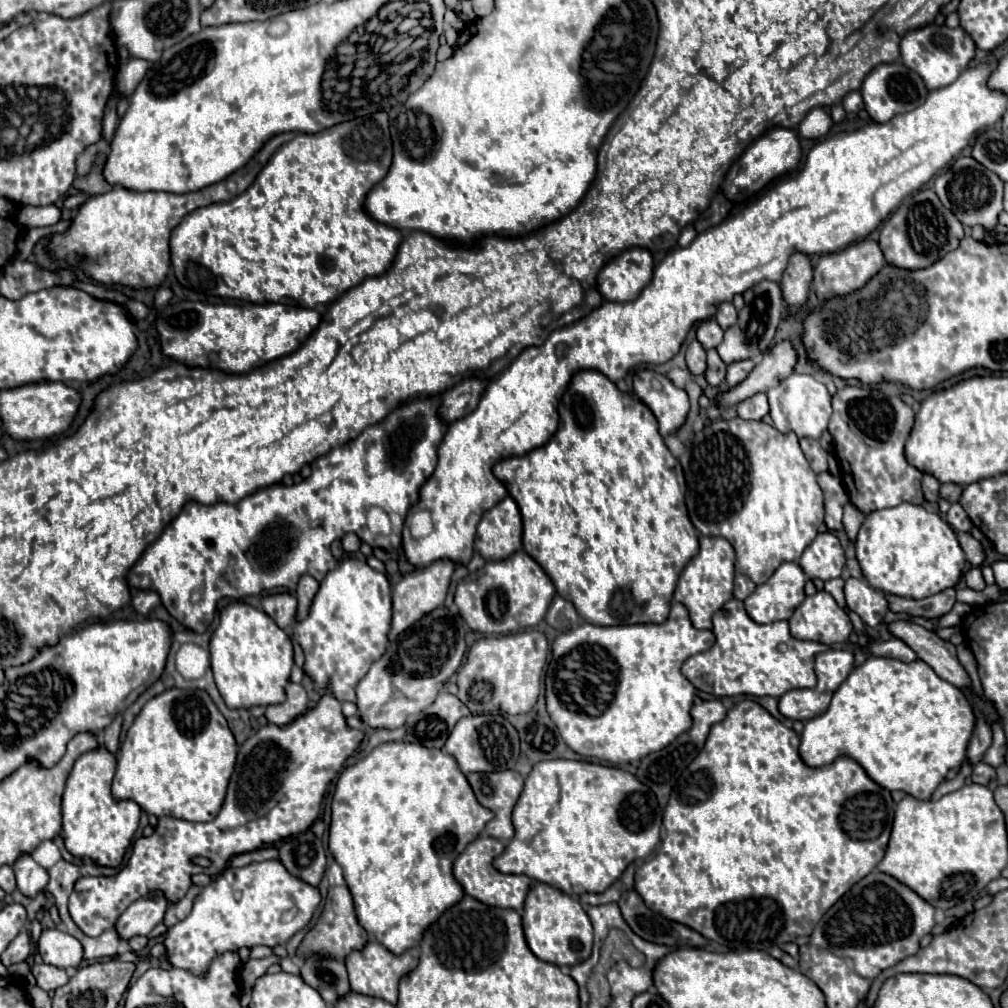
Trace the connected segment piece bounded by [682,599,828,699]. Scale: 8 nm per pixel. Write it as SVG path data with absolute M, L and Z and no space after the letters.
M738 599L726 601L712 617L712 631L716 643L698 655L692 655L682 665L682 675L700 691L716 697L726 695L754 695L754 697L782 697L790 689L814 687L814 655L828 649L814 641L800 641L790 635L788 621L770 625L754 623Z

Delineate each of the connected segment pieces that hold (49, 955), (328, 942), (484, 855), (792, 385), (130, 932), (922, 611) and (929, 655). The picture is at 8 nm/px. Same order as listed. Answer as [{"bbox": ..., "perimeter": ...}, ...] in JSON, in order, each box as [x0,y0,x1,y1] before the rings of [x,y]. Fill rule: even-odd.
[{"bbox":[38,929,82,969],"perimeter":[[[44,929],[38,939],[38,953],[50,965],[68,969],[78,967],[82,961],[82,945],[70,933],[60,929]]]},{"bbox":[298,885,368,959],"perimeter":[[[346,885],[330,887],[324,911],[322,911],[316,927],[308,931],[302,945],[298,947],[298,957],[308,957],[312,953],[318,953],[318,955],[328,955],[328,957],[336,957],[336,959],[342,957],[344,959],[352,949],[362,949],[366,941],[368,941],[368,933],[364,931],[364,927],[356,919],[354,901],[352,901],[348,887]]]},{"bbox":[454,835,532,913],"perimeter":[[[480,835],[476,837],[466,849],[464,853],[458,855],[458,859],[454,861],[454,877],[456,881],[464,887],[464,891],[468,895],[472,895],[474,899],[492,905],[492,907],[508,907],[508,909],[516,909],[518,913],[524,907],[524,899],[528,893],[528,887],[532,883],[530,877],[526,875],[504,875],[500,871],[496,871],[492,867],[492,859],[496,855],[500,855],[504,851],[504,843],[496,837],[488,837],[488,835]]]},{"bbox":[766,373,832,439],"perimeter":[[[792,373],[782,383],[778,383],[776,387],[772,387],[770,391],[766,391],[766,395],[768,395],[768,401],[770,401],[770,417],[774,421],[774,427],[780,433],[794,431],[798,437],[818,439],[826,431],[830,415],[832,415],[830,393],[812,375]]]},{"bbox":[116,893,168,941],"perimeter":[[[152,893],[134,901],[116,921],[118,937],[130,941],[136,935],[150,935],[150,931],[162,921],[168,901],[162,893]]]},{"bbox":[886,589,956,619],"perimeter":[[[946,589],[926,599],[910,599],[886,593],[886,601],[890,603],[890,611],[894,613],[908,613],[910,617],[924,619],[940,619],[956,605],[956,589]]]},{"bbox":[888,619,970,687],"perimeter":[[[902,619],[890,623],[888,631],[892,637],[902,639],[910,649],[914,649],[916,655],[924,663],[928,663],[938,677],[946,679],[956,687],[970,685],[964,667],[956,659],[956,647],[948,641],[942,641],[934,631],[928,631],[918,623],[902,621]]]}]

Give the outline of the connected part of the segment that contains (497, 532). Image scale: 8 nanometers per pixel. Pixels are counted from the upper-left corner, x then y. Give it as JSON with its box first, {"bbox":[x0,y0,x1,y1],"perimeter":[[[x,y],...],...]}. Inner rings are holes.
{"bbox":[474,495,522,561],"perimeter":[[[510,495],[482,515],[474,547],[486,561],[506,559],[522,547],[520,509]]]}

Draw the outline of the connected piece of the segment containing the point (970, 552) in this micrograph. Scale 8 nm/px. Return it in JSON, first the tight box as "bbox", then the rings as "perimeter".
{"bbox":[958,533,984,567],"perimeter":[[[958,533],[958,541],[960,541],[962,551],[966,553],[966,559],[974,567],[980,567],[980,563],[984,561],[984,549],[982,549],[982,545],[970,533]]]}

